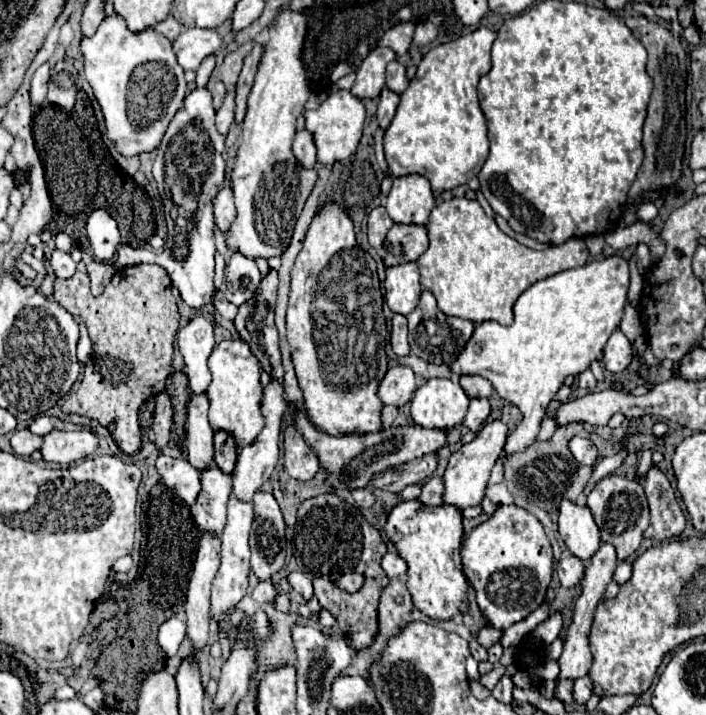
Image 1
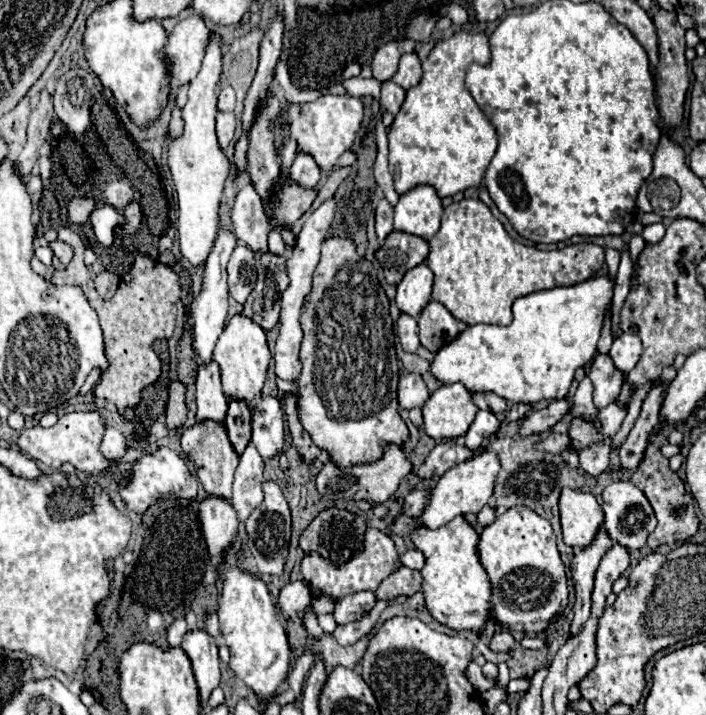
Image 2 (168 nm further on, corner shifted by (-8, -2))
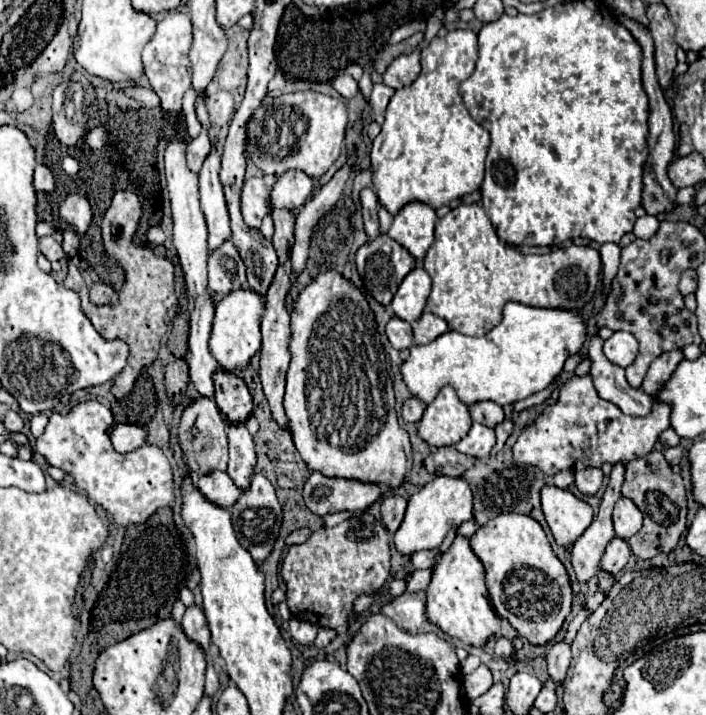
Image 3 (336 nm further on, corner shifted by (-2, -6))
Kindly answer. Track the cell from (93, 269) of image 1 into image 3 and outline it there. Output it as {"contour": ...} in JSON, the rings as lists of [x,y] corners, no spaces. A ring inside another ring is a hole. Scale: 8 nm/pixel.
{"contour":[[[101,281],[91,285],[91,303],[95,303],[95,305],[115,305],[117,301],[119,301],[119,297],[113,291],[111,285],[105,285]]]}

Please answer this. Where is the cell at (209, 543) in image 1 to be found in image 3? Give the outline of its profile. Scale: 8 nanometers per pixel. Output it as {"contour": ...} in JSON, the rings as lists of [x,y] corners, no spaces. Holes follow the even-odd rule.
{"contour":[[[211,473],[207,477],[197,477],[195,485],[209,503],[219,505],[223,509],[231,509],[235,501],[241,497],[239,489],[231,485],[231,479],[227,477],[227,473]]]}

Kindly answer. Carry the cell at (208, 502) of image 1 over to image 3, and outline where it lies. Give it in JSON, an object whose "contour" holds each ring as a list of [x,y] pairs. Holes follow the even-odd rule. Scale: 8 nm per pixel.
{"contour":[[[199,397],[195,403],[183,409],[183,417],[179,423],[177,439],[181,453],[185,457],[185,463],[189,471],[197,475],[209,475],[213,471],[227,471],[227,461],[229,461],[229,449],[227,449],[227,423],[223,415],[219,413],[215,401],[207,397]]]}

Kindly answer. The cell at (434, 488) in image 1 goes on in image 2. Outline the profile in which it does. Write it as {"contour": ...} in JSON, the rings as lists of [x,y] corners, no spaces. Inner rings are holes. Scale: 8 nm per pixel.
{"contour":[[[423,489],[423,491],[411,491],[407,497],[405,497],[405,501],[403,501],[403,513],[405,515],[409,515],[409,517],[419,517],[421,515],[421,511],[425,509],[425,503],[427,503],[427,489]]]}

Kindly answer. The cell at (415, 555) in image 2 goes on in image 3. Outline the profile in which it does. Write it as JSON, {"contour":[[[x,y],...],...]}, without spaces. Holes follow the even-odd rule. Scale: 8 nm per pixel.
{"contour":[[[417,551],[411,555],[411,563],[415,569],[429,569],[433,565],[437,551]]]}

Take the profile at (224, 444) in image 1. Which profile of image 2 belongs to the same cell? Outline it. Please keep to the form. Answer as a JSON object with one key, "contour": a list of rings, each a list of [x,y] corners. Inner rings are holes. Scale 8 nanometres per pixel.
{"contour":[[[229,401],[225,427],[235,451],[241,453],[249,443],[251,429],[251,407],[247,405],[247,401]]]}

